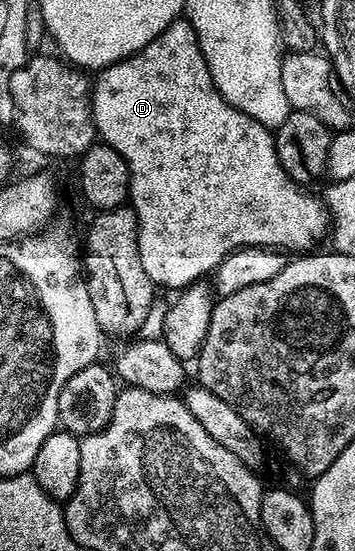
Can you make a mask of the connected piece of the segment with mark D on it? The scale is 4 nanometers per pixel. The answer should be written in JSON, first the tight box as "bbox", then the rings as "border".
{"bbox":[91,20,329,288],"border":[[[177,20],[161,36],[157,36],[143,50],[138,50],[131,58],[122,58],[114,62],[106,70],[98,71],[93,82],[93,97],[91,100],[91,112],[95,115],[95,129],[98,137],[106,145],[111,146],[123,157],[125,164],[131,173],[131,193],[129,205],[135,211],[139,221],[139,251],[141,252],[141,265],[145,268],[145,276],[154,282],[156,287],[179,286],[186,288],[200,281],[202,274],[210,275],[221,260],[235,250],[244,248],[274,248],[279,252],[311,252],[323,237],[329,234],[329,211],[322,201],[319,202],[310,194],[310,189],[304,188],[300,183],[292,180],[281,168],[275,151],[275,135],[266,126],[262,126],[257,120],[245,116],[237,108],[233,108],[217,92],[213,80],[209,76],[209,68],[205,64],[205,56],[199,47],[199,41],[195,36],[195,30],[186,20]]]}

